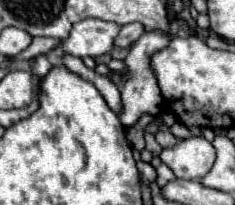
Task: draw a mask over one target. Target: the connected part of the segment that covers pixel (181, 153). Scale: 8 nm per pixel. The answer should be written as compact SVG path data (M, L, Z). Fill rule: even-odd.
M203 136L177 140L173 148L163 148L161 162L167 164L177 178L201 180L215 162L215 148Z

